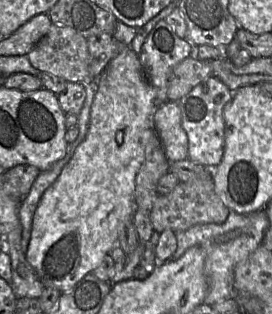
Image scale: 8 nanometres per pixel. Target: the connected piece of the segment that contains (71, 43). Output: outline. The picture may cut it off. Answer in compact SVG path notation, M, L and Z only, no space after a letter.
M52 23L49 31L27 54L31 64L41 72L62 77L68 82L83 82L89 77L88 41L69 26Z

